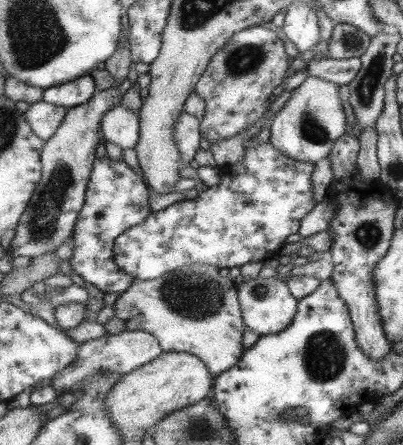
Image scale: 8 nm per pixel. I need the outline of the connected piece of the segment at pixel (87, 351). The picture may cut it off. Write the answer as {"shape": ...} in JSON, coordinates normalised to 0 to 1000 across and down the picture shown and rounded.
{"shape":[[[308,742],[283,753],[258,753],[236,762],[221,762],[194,773],[189,807],[169,818],[159,829],[141,834],[124,847],[119,865],[139,876],[141,888],[179,876],[199,854],[213,845],[228,845],[238,831],[263,831],[300,840],[318,838],[357,816],[392,802],[402,793],[397,773],[382,755],[347,742]]]}

